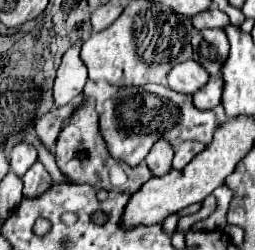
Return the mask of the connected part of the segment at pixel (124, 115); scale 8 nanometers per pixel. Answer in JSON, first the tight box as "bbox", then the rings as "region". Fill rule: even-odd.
{"bbox":[99,84,217,166],"region":[[[145,84],[121,88],[111,100],[107,100],[99,108],[99,128],[111,156],[127,162],[129,166],[137,166],[145,160],[151,146],[159,138],[169,140],[173,146],[183,140],[199,140],[209,144],[217,128],[217,118],[211,110],[197,110],[187,94],[175,92],[161,84]]]}

